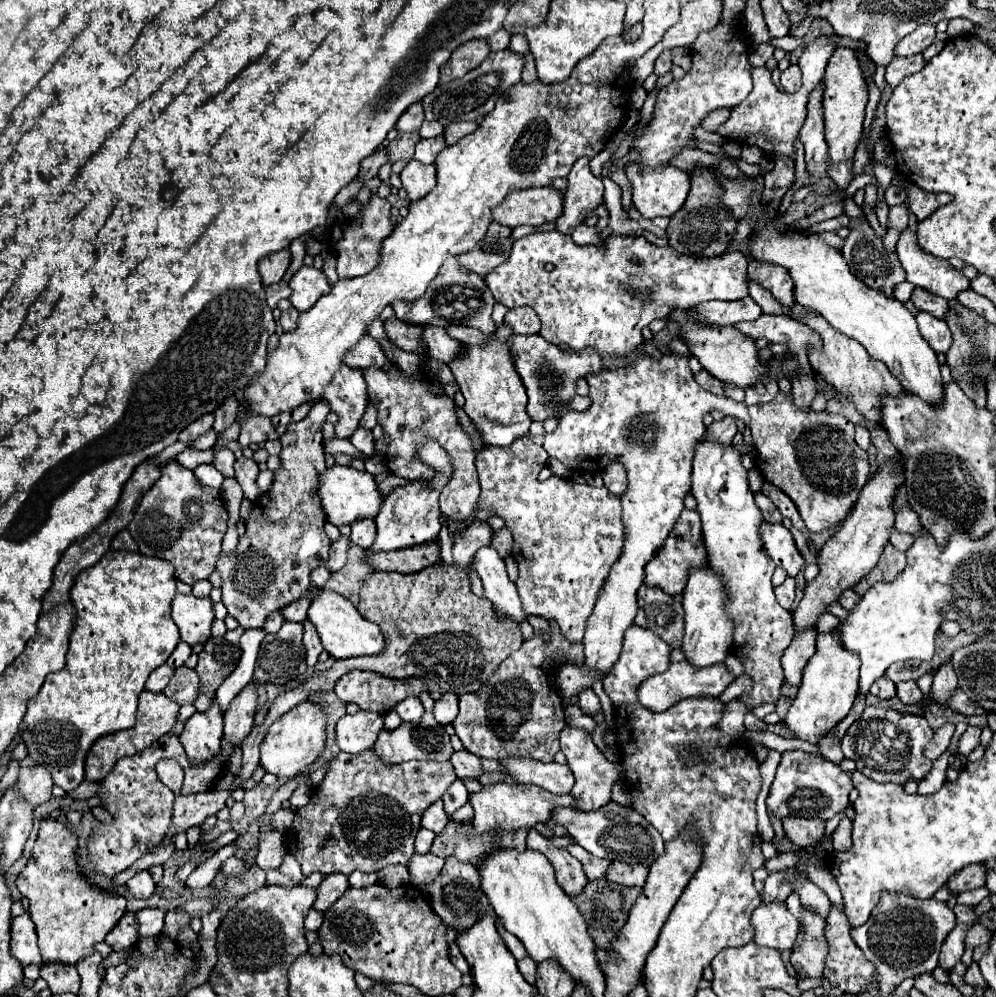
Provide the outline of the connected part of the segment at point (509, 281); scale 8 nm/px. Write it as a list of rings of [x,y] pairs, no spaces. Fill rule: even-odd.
[[[556,230],[530,234],[520,238],[512,246],[510,258],[494,268],[484,280],[492,290],[496,302],[502,302],[506,308],[530,306],[538,314],[542,328],[540,336],[552,344],[568,344],[572,350],[594,348],[602,360],[624,358],[628,352],[638,348],[642,338],[642,328],[646,328],[656,318],[668,318],[674,308],[692,308],[708,300],[740,300],[748,296],[746,284],[746,266],[748,260],[742,252],[728,252],[716,258],[694,258],[676,252],[674,248],[658,248],[650,244],[644,236],[612,236],[604,240],[606,252],[598,246],[578,246],[570,236],[564,236]],[[552,262],[554,270],[546,272],[544,264]]]

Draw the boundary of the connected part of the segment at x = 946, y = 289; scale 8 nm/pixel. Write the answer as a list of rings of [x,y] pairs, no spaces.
[[[906,230],[900,236],[896,254],[906,270],[906,280],[914,286],[920,286],[946,300],[954,300],[958,292],[970,288],[970,280],[964,276],[964,272],[956,270],[948,260],[926,254],[918,246],[916,232],[912,230]]]

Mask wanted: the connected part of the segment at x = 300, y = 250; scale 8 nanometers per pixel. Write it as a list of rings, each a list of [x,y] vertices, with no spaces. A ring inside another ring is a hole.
[[[306,234],[304,238],[296,238],[292,244],[290,244],[290,250],[292,250],[292,264],[288,266],[288,270],[286,270],[286,274],[284,274],[284,280],[288,282],[300,268],[302,268],[302,264],[304,264],[304,256],[306,256],[306,240],[310,238],[310,234]]]

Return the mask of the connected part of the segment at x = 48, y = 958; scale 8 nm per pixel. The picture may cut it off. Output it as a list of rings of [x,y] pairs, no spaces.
[[[54,818],[40,822],[38,840],[26,868],[16,878],[16,888],[30,900],[28,912],[36,926],[38,946],[44,962],[76,964],[94,952],[94,944],[102,942],[106,934],[118,924],[126,912],[126,898],[108,894],[90,884],[76,862],[78,836]]]

